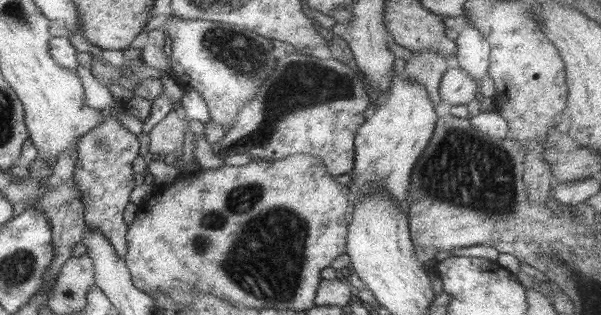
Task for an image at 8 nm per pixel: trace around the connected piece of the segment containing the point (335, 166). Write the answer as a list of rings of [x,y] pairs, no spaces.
[[[298,51],[295,53],[286,53],[276,59],[276,66],[272,73],[273,75],[271,75],[269,79],[265,79],[265,83],[261,83],[258,86],[257,93],[254,97],[252,97],[252,99],[248,99],[248,103],[244,103],[244,106],[238,111],[234,124],[225,131],[221,140],[210,144],[212,152],[221,159],[229,154],[247,154],[250,158],[255,160],[265,159],[268,161],[278,160],[295,154],[305,154],[306,156],[320,158],[325,165],[326,172],[330,174],[330,176],[335,177],[341,175],[342,173],[349,173],[352,170],[352,163],[354,160],[354,135],[359,129],[359,126],[363,125],[363,122],[366,120],[363,113],[365,113],[365,107],[369,105],[369,97],[365,92],[365,87],[363,87],[363,78],[360,74],[355,74],[355,72],[353,73],[351,69],[345,66],[345,64],[342,64],[333,58],[318,59],[310,55],[299,54]]]

